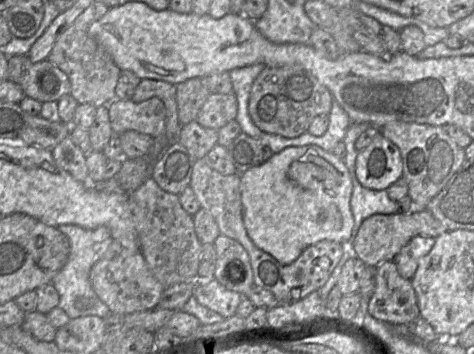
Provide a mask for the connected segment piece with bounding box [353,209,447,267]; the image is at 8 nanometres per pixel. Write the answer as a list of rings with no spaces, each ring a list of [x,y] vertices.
[[[413,209],[405,214],[374,214],[362,222],[354,240],[354,252],[367,266],[377,267],[385,261],[393,260],[413,237],[436,238],[445,232],[445,227],[427,209]]]

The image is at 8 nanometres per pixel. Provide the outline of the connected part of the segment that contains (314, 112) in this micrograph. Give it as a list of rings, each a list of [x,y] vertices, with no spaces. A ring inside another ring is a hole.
[[[265,66],[252,84],[248,112],[254,125],[261,131],[296,138],[308,131],[316,116],[330,113],[333,100],[329,89],[301,66]]]

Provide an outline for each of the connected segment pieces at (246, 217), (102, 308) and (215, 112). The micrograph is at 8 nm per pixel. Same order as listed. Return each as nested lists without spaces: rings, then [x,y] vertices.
[[[315,145],[287,147],[262,165],[241,174],[242,216],[252,242],[282,265],[293,263],[309,246],[322,240],[349,241],[354,226],[350,207],[353,184],[343,160]]]
[[[72,224],[60,225],[57,228],[68,237],[70,242],[68,260],[51,281],[60,297],[58,307],[70,319],[83,316],[108,317],[111,312],[94,292],[89,280],[89,274],[92,266],[103,257],[113,241],[110,230],[105,226],[85,229]]]
[[[209,94],[195,121],[202,127],[219,130],[236,119],[238,102],[235,94]]]

